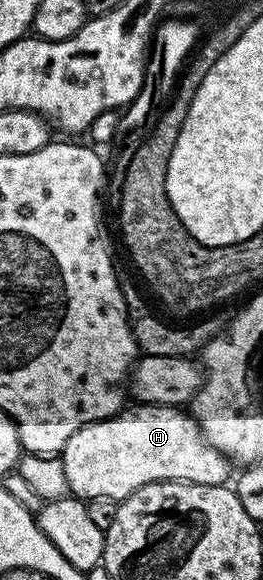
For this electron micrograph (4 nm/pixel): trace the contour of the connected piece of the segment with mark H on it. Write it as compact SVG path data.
M137 403L126 408L115 417L79 427L59 456L63 469L67 471L70 494L84 499L115 499L118 503L126 501L139 487L147 487L160 481L186 481L200 485L224 485L230 480L231 462L215 448L201 433L196 421L184 408L176 405L151 405Z

